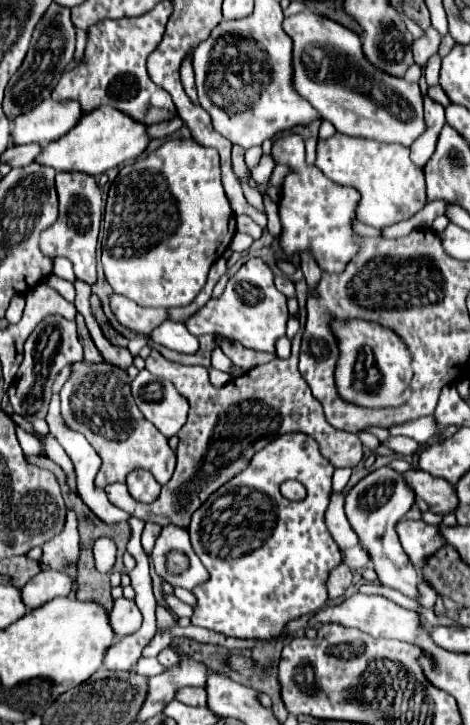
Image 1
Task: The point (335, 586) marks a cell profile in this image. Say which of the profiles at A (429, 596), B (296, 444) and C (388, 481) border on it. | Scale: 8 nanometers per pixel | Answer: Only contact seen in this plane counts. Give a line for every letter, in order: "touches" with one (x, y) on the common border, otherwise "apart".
A: apart
B: touches (326, 578)
C: apart

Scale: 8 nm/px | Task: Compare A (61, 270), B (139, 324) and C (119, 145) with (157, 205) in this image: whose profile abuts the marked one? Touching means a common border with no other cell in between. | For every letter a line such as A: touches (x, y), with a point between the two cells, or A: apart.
A: apart
B: touches (169, 307)
C: touches (130, 161)

